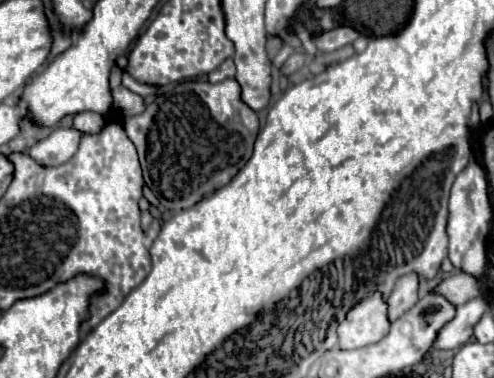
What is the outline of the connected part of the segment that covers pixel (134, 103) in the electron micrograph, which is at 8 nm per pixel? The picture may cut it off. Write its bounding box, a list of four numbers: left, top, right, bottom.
[110,65,144,117]

